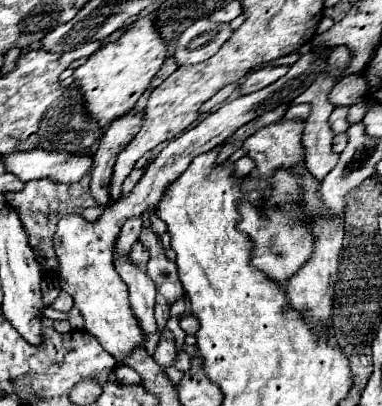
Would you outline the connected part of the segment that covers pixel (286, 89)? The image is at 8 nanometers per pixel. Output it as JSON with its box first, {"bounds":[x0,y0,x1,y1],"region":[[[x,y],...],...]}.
{"bounds":[54,50,326,362],"region":[[[306,50],[300,56],[300,60],[290,66],[288,74],[282,76],[272,86],[262,88],[258,92],[252,92],[248,96],[240,96],[232,102],[226,102],[216,112],[212,112],[206,120],[202,120],[198,126],[186,130],[176,140],[170,140],[162,148],[162,152],[148,164],[144,176],[134,186],[134,190],[130,194],[122,196],[114,206],[106,206],[102,218],[96,224],[90,224],[82,216],[72,216],[72,214],[64,216],[58,222],[58,230],[54,236],[54,250],[56,250],[58,262],[60,262],[60,274],[58,274],[60,286],[62,286],[62,290],[66,290],[74,298],[74,306],[82,312],[84,328],[90,334],[94,334],[98,338],[98,342],[118,362],[122,362],[122,358],[126,354],[130,354],[130,350],[134,350],[134,346],[144,346],[142,328],[138,326],[138,320],[134,318],[134,312],[130,310],[130,298],[128,298],[126,284],[122,282],[122,278],[114,270],[114,262],[112,262],[114,240],[120,234],[122,224],[128,218],[142,216],[142,212],[150,204],[158,204],[166,186],[188,168],[188,164],[192,162],[194,156],[210,152],[218,144],[226,142],[240,126],[270,112],[274,106],[294,102],[294,98],[298,98],[318,78],[324,64],[326,64],[326,58],[322,58],[322,54],[312,54],[312,50]]]}

